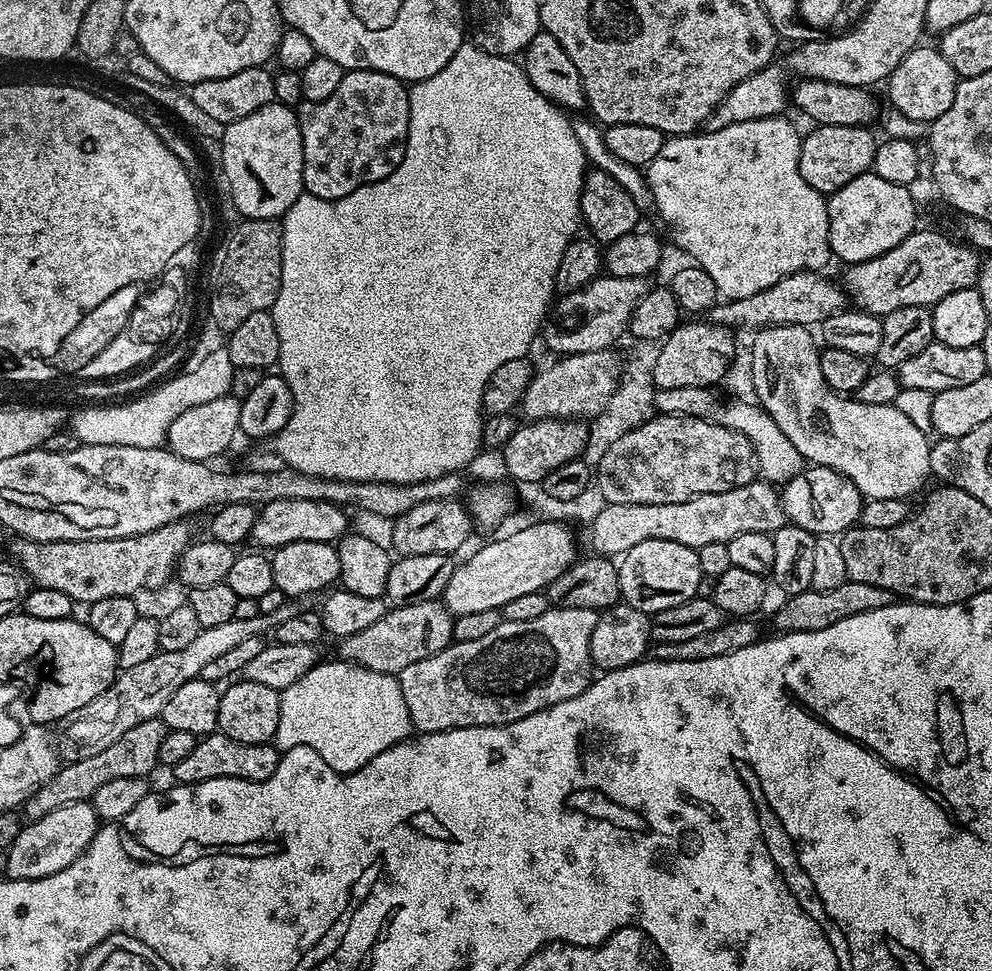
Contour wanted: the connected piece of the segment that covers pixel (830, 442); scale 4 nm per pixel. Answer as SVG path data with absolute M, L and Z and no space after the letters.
M777 324L753 335L755 399L807 463L847 476L865 499L912 497L931 477L929 433L910 422L895 404L866 406L831 389L819 365L821 349L810 333L802 326Z

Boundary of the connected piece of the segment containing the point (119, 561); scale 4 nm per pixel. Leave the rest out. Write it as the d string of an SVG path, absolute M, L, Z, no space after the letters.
M175 520L146 534L109 540L39 540L13 539L11 559L20 565L37 588L62 590L81 606L98 598L135 597L147 588L160 588L173 579L180 555L193 543L191 523Z

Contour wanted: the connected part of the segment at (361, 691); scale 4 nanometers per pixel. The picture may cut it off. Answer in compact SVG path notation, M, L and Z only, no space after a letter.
M334 658L330 664L316 663L302 678L280 692L277 748L310 746L336 772L357 772L382 750L401 744L414 729L400 681L386 672L366 670Z

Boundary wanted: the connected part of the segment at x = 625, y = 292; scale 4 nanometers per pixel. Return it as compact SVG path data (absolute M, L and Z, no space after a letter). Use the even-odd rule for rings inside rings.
M601 274L577 292L561 295L555 301L542 328L542 340L555 354L572 356L576 352L602 352L611 349L628 332L634 306L648 293L649 281L638 278L618 278Z

